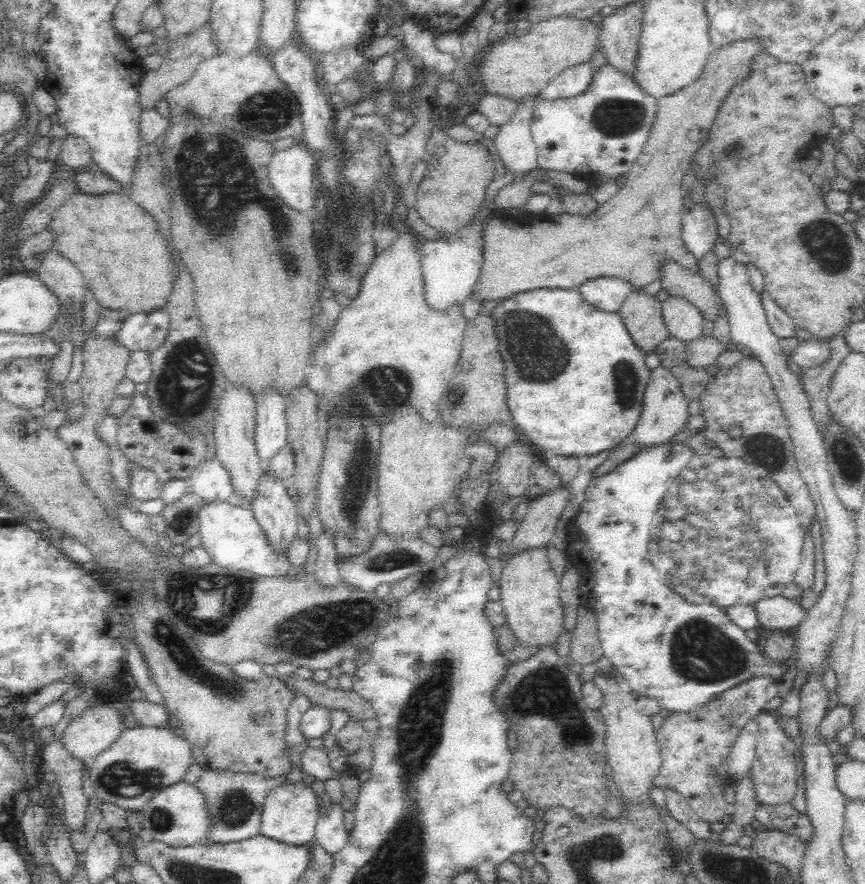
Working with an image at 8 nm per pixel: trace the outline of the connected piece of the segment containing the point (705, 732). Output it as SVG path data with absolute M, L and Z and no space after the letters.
M769 676L748 680L720 694L720 697L695 713L672 712L656 732L656 741L662 749L662 764L655 778L655 786L676 790L707 823L722 820L728 806L722 790L730 781L723 769L724 759L730 754L732 743L746 723L760 711L773 707L778 695L778 683L778 679Z

